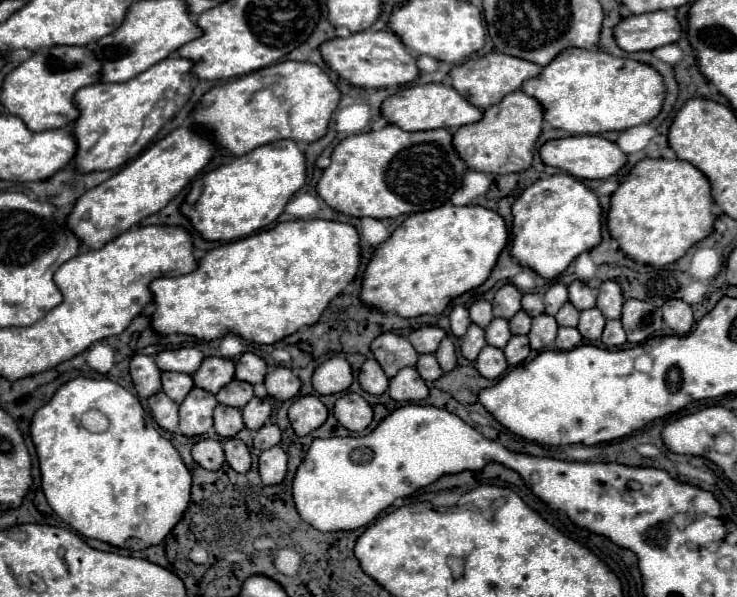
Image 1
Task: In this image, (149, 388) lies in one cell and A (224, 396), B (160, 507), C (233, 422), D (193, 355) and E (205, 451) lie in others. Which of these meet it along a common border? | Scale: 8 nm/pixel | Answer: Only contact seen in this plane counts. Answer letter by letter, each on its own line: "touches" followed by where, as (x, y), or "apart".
A: apart
B: touches (136, 394)
C: apart
D: touches (157, 364)
E: apart

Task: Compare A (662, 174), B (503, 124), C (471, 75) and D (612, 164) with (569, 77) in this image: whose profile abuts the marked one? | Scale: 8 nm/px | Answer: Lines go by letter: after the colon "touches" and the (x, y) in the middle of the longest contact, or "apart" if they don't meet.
A: apart
B: touches (537, 101)
C: touches (530, 78)
D: touches (585, 133)

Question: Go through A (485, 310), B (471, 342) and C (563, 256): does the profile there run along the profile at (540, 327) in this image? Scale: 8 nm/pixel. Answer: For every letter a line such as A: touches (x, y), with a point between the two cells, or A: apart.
A: apart
B: apart
C: apart

